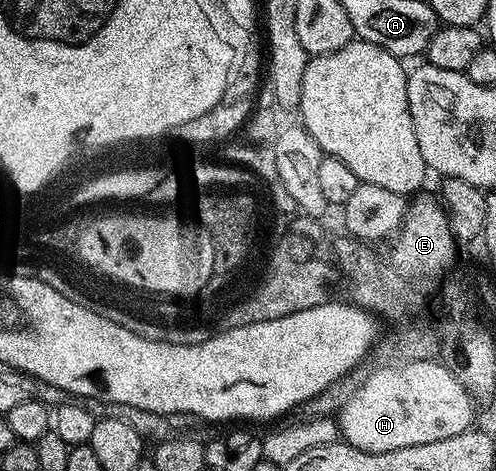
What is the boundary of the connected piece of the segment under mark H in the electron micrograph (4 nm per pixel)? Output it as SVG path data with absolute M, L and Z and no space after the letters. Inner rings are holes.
M441 361L410 363L404 367L375 369L371 373L336 415L341 437L350 446L364 452L396 452L396 448L412 448L416 444L433 444L435 440L448 440L448 436L460 436L460 432L475 425L474 395L467 392L454 371Z

